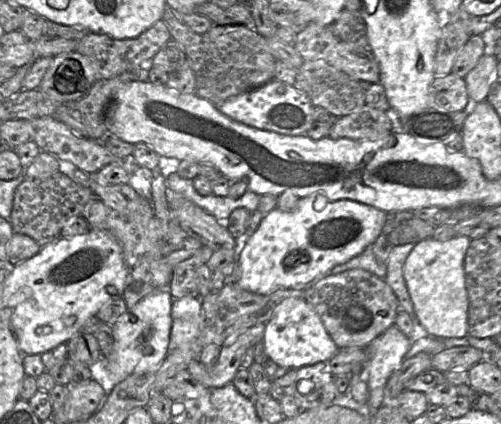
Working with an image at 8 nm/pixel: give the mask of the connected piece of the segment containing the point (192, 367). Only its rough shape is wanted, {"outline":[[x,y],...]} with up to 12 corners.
{"outline":[[265,324],[228,336],[217,363],[198,359],[187,370],[208,389],[232,383],[246,350],[262,341]]}

